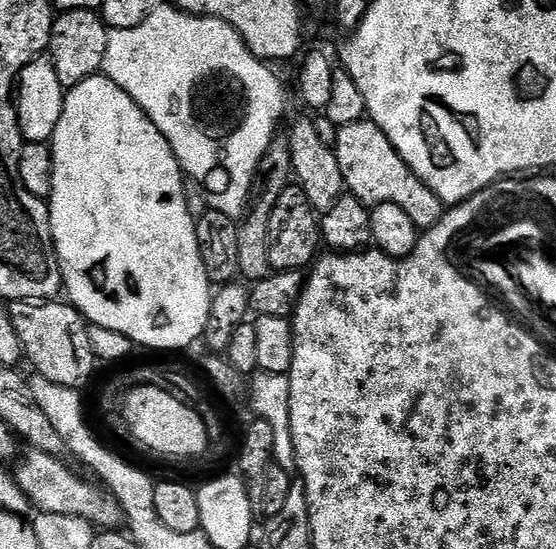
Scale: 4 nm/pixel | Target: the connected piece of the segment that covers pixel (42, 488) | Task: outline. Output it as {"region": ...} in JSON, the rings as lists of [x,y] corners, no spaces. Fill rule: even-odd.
{"region":[[[35,451],[27,454],[26,458],[21,458],[23,461],[18,473],[16,469],[16,480],[35,510],[56,515],[76,515],[102,531],[114,531],[121,526],[118,524],[124,521],[123,509],[101,484],[93,485],[85,481],[76,470],[65,465],[62,457]]]}

